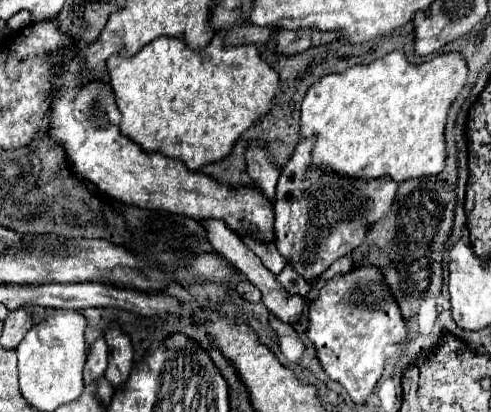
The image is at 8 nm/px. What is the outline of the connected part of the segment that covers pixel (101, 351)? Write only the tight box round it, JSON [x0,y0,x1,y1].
[84,337,108,383]

